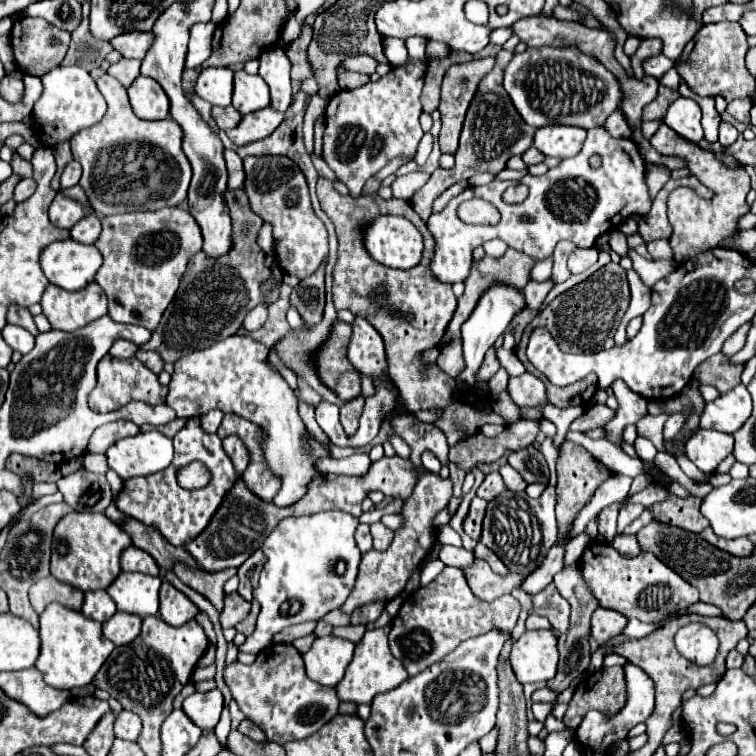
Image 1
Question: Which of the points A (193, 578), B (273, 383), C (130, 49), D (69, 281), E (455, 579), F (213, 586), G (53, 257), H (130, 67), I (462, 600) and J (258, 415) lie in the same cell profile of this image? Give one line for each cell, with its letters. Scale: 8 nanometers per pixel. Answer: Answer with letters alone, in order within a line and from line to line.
A F
B J
C
D G
E I
H

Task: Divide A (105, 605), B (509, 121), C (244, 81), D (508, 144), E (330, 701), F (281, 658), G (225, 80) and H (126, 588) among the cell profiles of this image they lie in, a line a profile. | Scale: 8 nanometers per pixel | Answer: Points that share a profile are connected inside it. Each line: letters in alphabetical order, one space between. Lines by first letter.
A
B D
C
E F
G
H

